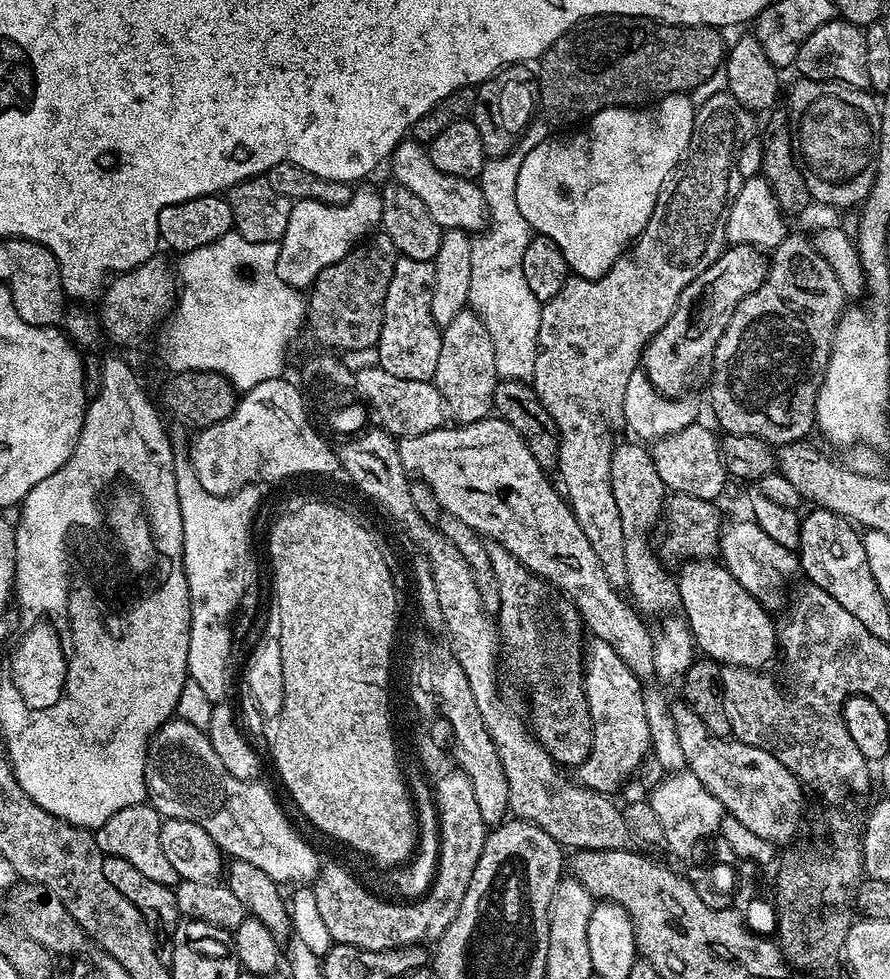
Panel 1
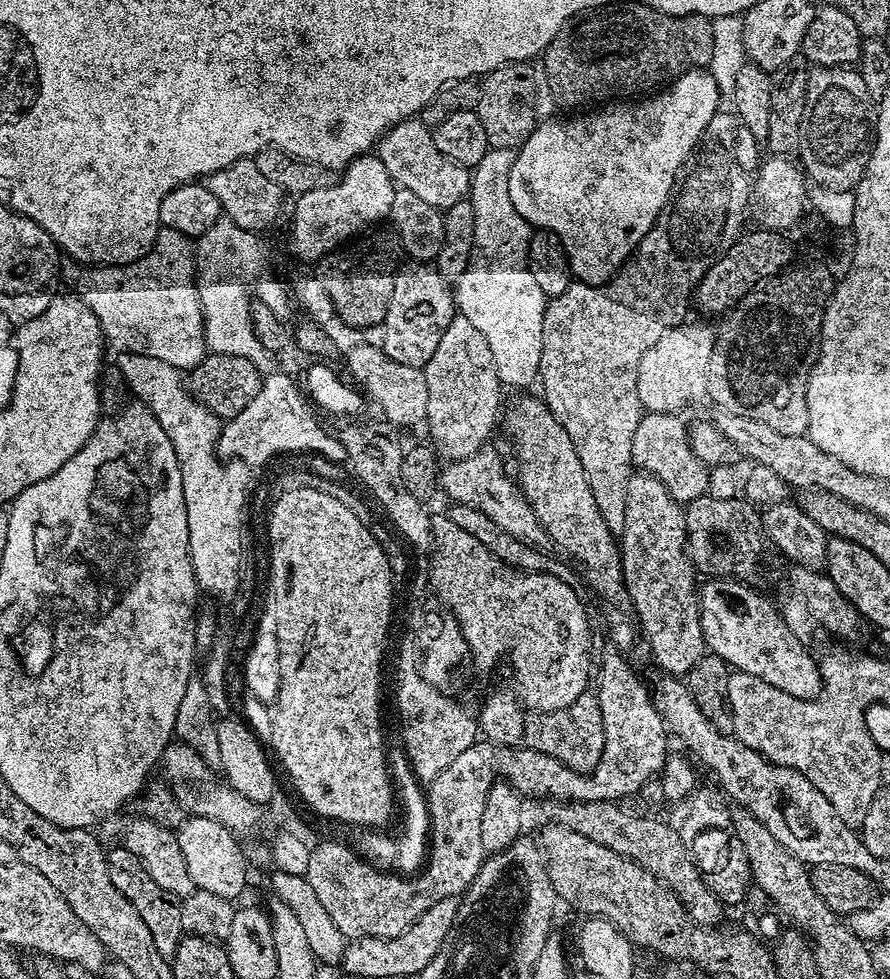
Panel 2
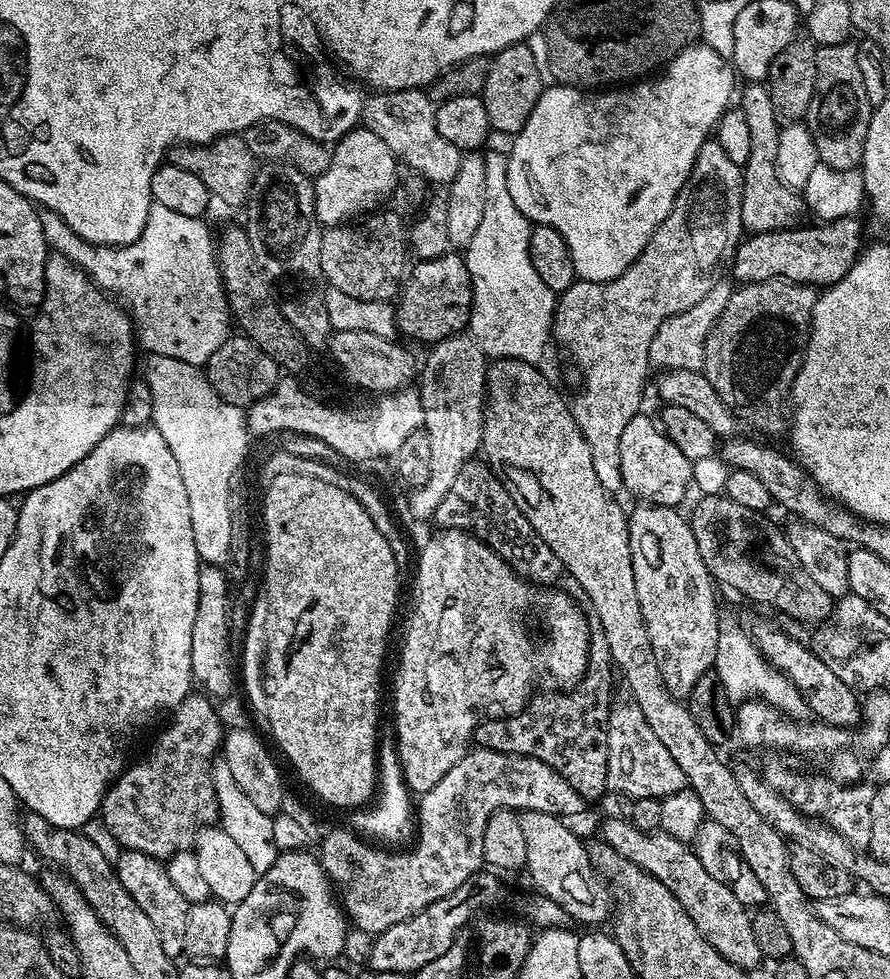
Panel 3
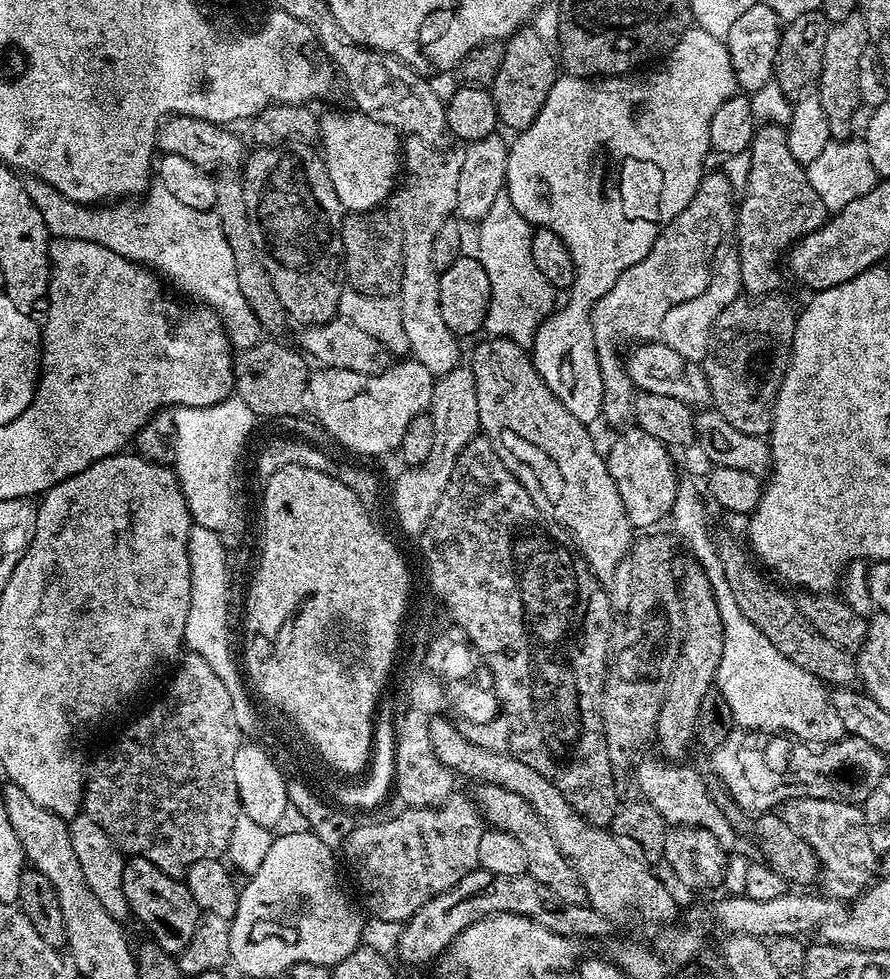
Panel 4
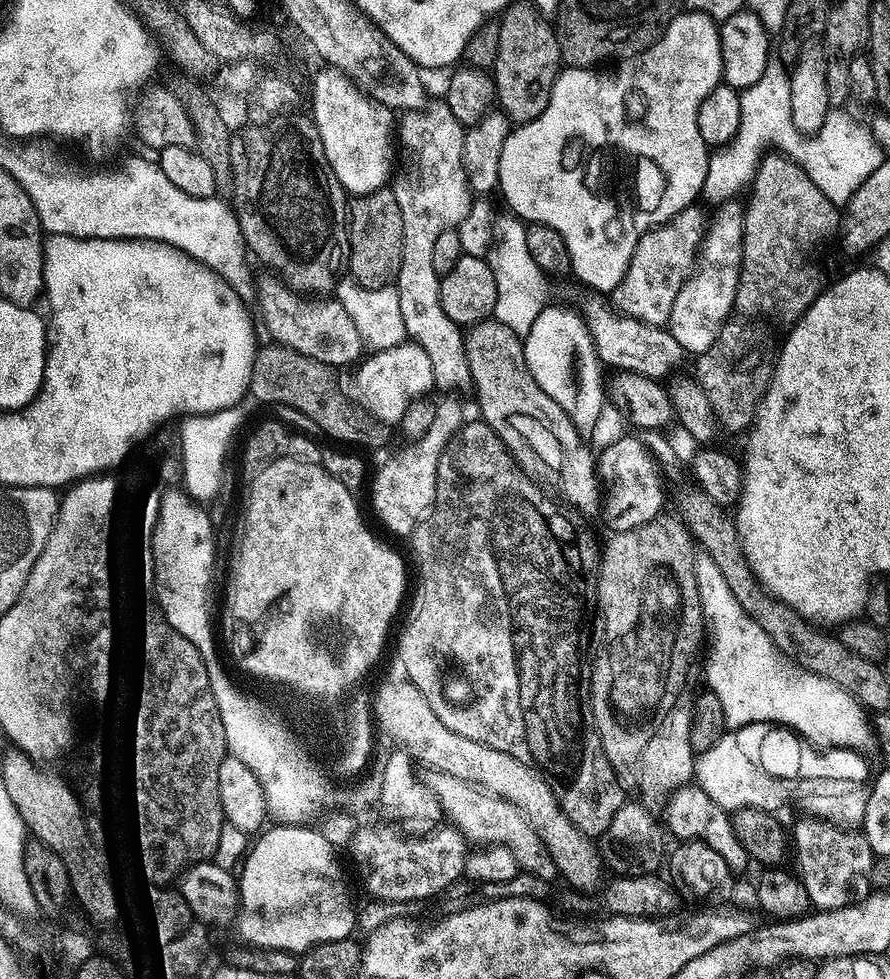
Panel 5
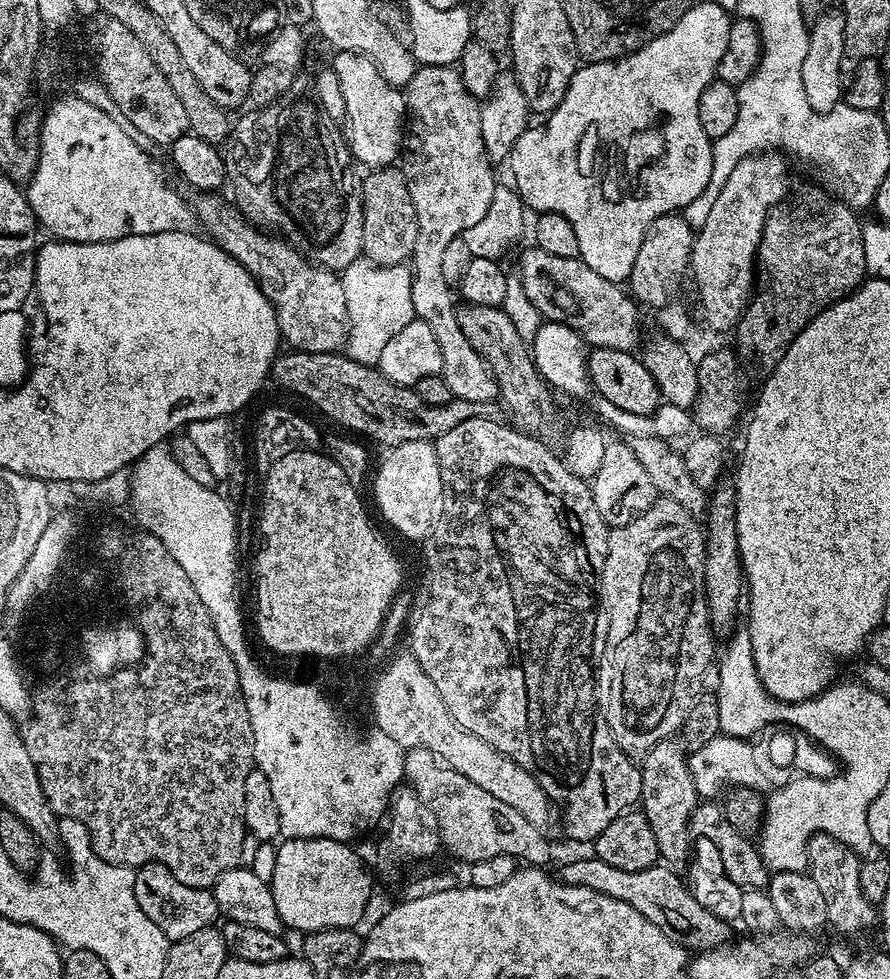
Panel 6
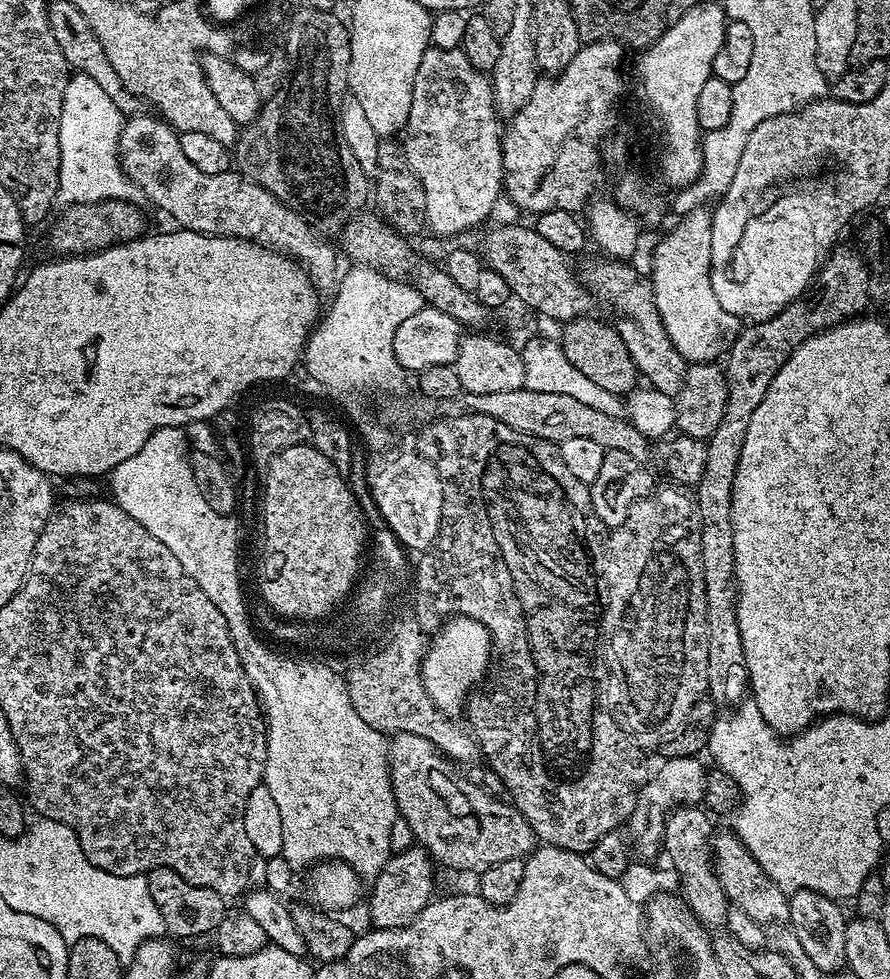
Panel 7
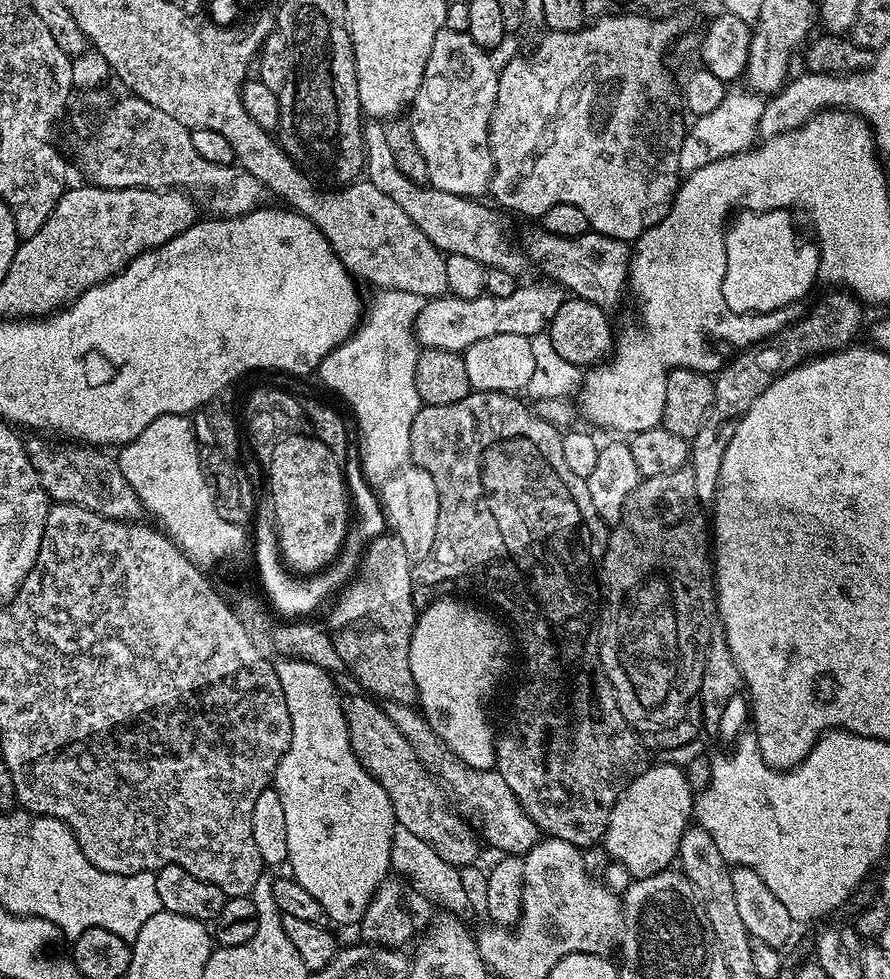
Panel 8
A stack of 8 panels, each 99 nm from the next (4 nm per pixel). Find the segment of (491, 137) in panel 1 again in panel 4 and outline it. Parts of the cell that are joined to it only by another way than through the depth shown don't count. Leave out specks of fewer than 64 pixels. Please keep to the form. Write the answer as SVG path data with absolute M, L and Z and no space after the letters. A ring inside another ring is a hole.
M521 26L507 37L502 66L492 79L490 91L496 107L496 119L501 125L513 128L519 134L530 127L542 110L554 82L558 78L558 60L554 52L538 38L531 26Z

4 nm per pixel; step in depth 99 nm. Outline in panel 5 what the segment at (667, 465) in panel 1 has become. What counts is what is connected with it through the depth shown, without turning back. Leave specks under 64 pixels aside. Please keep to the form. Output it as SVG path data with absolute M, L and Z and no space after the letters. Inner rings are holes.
M632 435L635 436L620 436L598 452L598 480L602 492L604 488L604 520L612 532L634 530L665 511L664 484L656 469L657 461L641 437Z

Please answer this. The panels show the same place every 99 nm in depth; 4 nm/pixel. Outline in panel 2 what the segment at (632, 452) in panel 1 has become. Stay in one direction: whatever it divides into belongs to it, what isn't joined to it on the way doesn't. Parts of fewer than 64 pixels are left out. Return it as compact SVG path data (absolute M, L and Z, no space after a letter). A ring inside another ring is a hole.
M633 474L626 486L626 522L618 540L620 565L624 571L624 590L627 599L632 599L632 608L640 619L644 640L656 659L661 673L677 678L687 677L688 671L706 655L706 645L700 622L698 599L698 573L688 558L688 529L686 512L675 498L658 482L658 478L647 474Z

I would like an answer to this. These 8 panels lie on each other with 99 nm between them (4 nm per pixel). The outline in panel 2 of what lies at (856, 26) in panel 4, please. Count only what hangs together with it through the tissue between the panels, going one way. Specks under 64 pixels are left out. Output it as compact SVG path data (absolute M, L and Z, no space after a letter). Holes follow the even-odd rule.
M855 67L818 68L808 74L798 160L815 187L851 192L864 177L874 143L874 102Z

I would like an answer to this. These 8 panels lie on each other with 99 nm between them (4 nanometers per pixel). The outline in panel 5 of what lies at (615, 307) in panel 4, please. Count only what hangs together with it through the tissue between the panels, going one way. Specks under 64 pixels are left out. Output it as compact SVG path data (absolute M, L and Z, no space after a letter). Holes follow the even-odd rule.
M700 206L683 208L674 218L642 234L630 266L614 293L614 304L619 311L647 324L664 326L671 321L674 298L678 298L678 290L682 290L696 267L700 243L704 241L706 212L704 216L703 210Z

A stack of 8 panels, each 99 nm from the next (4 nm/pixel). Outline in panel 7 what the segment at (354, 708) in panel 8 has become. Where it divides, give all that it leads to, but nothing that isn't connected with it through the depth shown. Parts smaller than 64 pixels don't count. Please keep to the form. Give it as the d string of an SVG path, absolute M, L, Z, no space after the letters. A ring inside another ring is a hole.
M398 732L388 740L388 773L398 816L409 823L415 839L429 857L444 868L473 874L484 872L494 866L494 862L527 857L534 848L534 835L522 813L511 803L503 804L498 797L491 796L486 789L463 780L452 768L455 768L453 761L445 758L426 738L418 738L418 734Z

